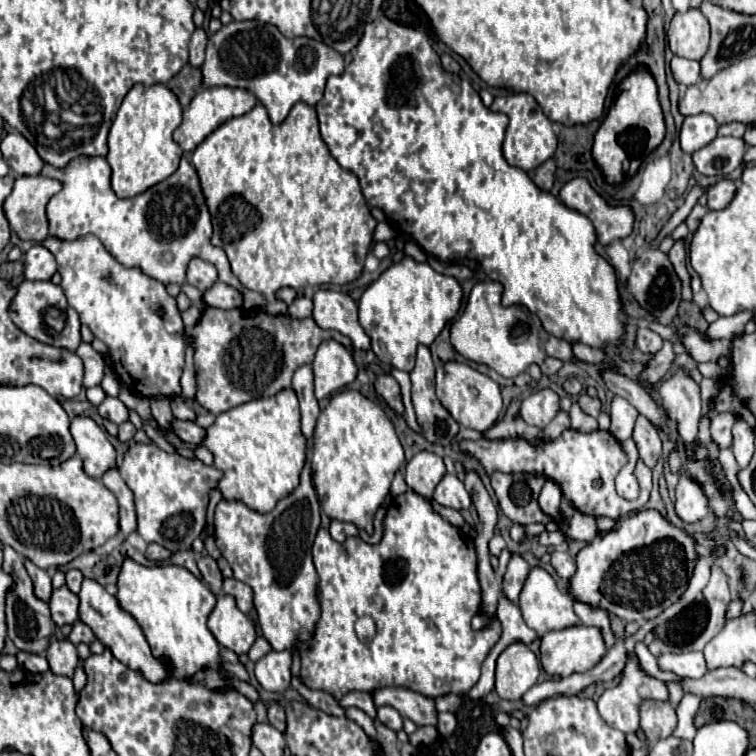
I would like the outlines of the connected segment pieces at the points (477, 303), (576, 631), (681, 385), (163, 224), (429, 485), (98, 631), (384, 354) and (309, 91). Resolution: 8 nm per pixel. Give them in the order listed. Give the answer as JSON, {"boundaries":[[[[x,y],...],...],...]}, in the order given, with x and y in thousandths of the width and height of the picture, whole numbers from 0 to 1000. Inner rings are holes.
{"boundaries":[[[[636,372],[628,374],[628,380],[623,382],[615,409],[610,417],[604,417],[597,427],[597,456],[618,475],[631,478],[631,480],[642,480],[649,488],[655,488],[660,496],[665,499],[684,499],[687,493],[692,493],[700,483],[710,480],[716,483],[721,478],[721,472],[737,472],[742,478],[755,478],[761,470],[755,464],[755,456],[747,454],[747,448],[737,448],[731,443],[726,443],[718,433],[716,425],[700,414],[694,406],[689,403],[676,403],[676,406],[665,406],[663,403],[663,377],[657,372]]],[[[758,827],[742,835],[726,835],[716,843],[716,877],[726,896],[747,896],[755,890],[774,890],[784,880],[795,874],[795,869],[803,864],[798,840],[792,829],[779,827]]],[[[898,485],[882,504],[877,504],[872,520],[885,549],[901,560],[901,578],[906,586],[917,586],[917,581],[922,581],[922,554],[927,552],[925,507]]],[[[242,205],[237,224],[226,234],[208,242],[208,250],[200,247],[187,258],[171,263],[157,263],[147,250],[147,221],[139,208],[123,208],[123,210],[107,208],[91,216],[91,221],[86,221],[83,226],[60,218],[54,231],[78,237],[83,242],[83,250],[62,271],[67,311],[75,311],[78,316],[102,316],[107,311],[123,308],[134,316],[139,329],[157,348],[165,348],[168,353],[187,353],[197,366],[218,377],[221,374],[242,377],[247,351],[255,340],[266,340],[269,345],[276,348],[287,345],[290,372],[313,380],[324,390],[324,401],[329,401],[332,406],[340,403],[351,406],[356,417],[380,414],[377,398],[353,396],[319,380],[316,369],[303,356],[298,332],[279,321],[279,311],[282,311],[279,284],[266,253],[261,226],[247,205]]],[[[554,597],[536,620],[536,639],[562,660],[570,660],[573,647],[589,628],[589,612],[581,602]]],[[[110,766],[107,771],[107,782],[102,784],[104,790],[104,819],[120,829],[120,835],[126,837],[126,843],[147,858],[147,864],[168,882],[187,888],[192,893],[192,898],[197,901],[213,901],[218,896],[224,896],[221,888],[221,877],[218,872],[202,872],[200,861],[197,861],[197,851],[189,843],[187,829],[181,827],[181,821],[157,800],[152,787],[144,787],[139,782],[139,776],[123,766]]],[[[533,340],[528,348],[517,351],[499,372],[493,372],[475,396],[475,427],[483,440],[491,446],[491,462],[501,472],[501,478],[512,478],[517,485],[530,491],[544,491],[549,480],[552,456],[570,456],[583,435],[604,417],[610,406],[612,385],[604,369],[578,361],[565,348],[552,348],[544,340]]],[[[306,28],[295,33],[276,52],[274,73],[266,94],[269,94],[269,115],[303,112],[303,115],[327,118],[351,139],[358,163],[369,165],[390,136],[401,134],[406,139],[417,139],[427,128],[433,102],[454,97],[454,73],[417,52],[406,52],[406,49],[380,52],[377,46],[372,46],[372,41],[364,33],[353,33],[345,28]]]]}

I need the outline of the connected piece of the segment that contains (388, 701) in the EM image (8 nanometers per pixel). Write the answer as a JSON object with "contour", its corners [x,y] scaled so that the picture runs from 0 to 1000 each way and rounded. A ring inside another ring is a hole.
{"contour":[[[507,909],[493,917],[496,935],[515,933],[525,938],[533,948],[544,951],[552,962],[557,959],[573,959],[578,962],[578,938],[575,925],[562,922],[552,914],[536,911],[536,909]]]}

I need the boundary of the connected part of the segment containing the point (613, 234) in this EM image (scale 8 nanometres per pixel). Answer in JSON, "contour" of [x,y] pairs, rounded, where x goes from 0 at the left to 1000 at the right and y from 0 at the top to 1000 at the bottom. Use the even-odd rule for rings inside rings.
{"contour":[[[761,234],[742,247],[739,263],[766,282],[776,284],[790,306],[790,319],[806,324],[813,316],[827,316],[837,306],[840,284],[832,271],[806,271],[774,234]]]}

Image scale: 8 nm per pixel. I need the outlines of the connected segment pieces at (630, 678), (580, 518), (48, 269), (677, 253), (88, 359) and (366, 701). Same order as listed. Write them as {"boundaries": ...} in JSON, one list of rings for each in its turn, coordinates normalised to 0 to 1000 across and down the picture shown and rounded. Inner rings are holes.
{"boundaries":[[[[829,864],[829,877],[827,877],[827,885],[821,890],[821,901],[813,909],[800,911],[800,917],[790,927],[790,935],[792,935],[795,948],[811,964],[819,964],[824,970],[841,970],[847,964],[845,935],[856,925],[880,927],[880,903],[861,896],[856,888],[851,888],[843,869],[840,869],[840,864]]],[[[763,676],[763,681],[758,681],[758,687],[753,689],[753,697],[739,694],[739,700],[753,710],[753,713],[766,713],[766,716],[782,717],[782,713],[790,708],[790,694],[787,687],[782,681],[774,681],[769,676]]],[[[44,324],[33,335],[33,369],[38,372],[62,372],[75,358],[75,345],[70,335],[57,324]]],[[[906,316],[893,319],[893,324],[885,332],[885,343],[896,358],[896,364],[903,372],[903,398],[914,398],[914,380],[911,380],[911,361],[909,361],[909,329],[906,329]]],[[[107,454],[104,462],[102,462],[102,470],[110,475],[110,483],[112,483],[110,509],[112,509],[112,512],[126,512],[126,509],[131,509],[134,501],[136,501],[136,488],[139,488],[136,472],[134,472],[118,454]]],[[[464,914],[462,919],[456,919],[454,925],[448,925],[451,935],[475,935],[475,938],[493,938],[491,930],[491,917],[478,917],[478,914]]]]}

